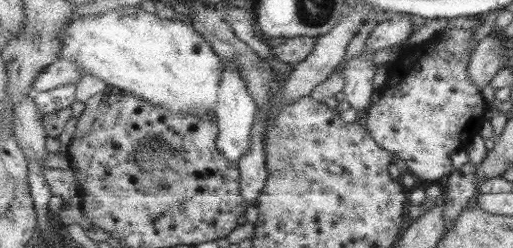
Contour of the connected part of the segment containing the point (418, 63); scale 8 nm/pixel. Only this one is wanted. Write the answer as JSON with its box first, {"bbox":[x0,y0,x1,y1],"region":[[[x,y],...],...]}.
{"bbox":[364,28,491,184],"region":[[[453,28],[444,32],[444,38],[436,38],[436,40],[431,39],[426,44],[404,51],[403,55],[400,56],[399,59],[389,65],[389,79],[382,90],[381,100],[374,101],[372,108],[365,114],[364,122],[372,132],[375,140],[378,141],[383,148],[389,150],[389,152],[395,153],[397,158],[405,160],[408,168],[414,175],[421,178],[423,184],[437,182],[437,180],[441,180],[441,178],[445,178],[445,176],[450,176],[450,174],[455,170],[451,156],[453,156],[455,152],[459,152],[459,150],[467,149],[474,138],[481,134],[483,124],[485,124],[486,120],[485,115],[489,110],[491,110],[490,105],[487,103],[487,100],[485,100],[485,96],[483,96],[482,89],[479,89],[479,86],[474,84],[474,82],[470,79],[470,72],[468,68],[472,59],[472,54],[477,46],[471,45],[471,37],[473,34],[475,34],[475,30],[473,29],[457,30],[456,28]]]}

